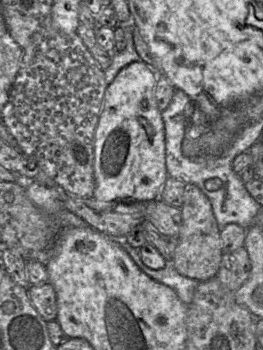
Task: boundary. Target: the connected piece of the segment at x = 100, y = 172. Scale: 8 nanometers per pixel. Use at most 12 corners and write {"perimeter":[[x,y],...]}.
{"perimeter":[[142,60],[106,88],[93,198],[149,202],[169,175],[158,73]]}

